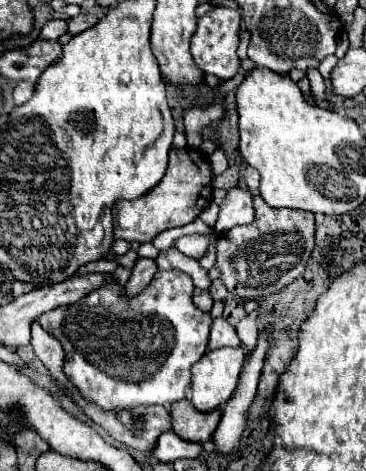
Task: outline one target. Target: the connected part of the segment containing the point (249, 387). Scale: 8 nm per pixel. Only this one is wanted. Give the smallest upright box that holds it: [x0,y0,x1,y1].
[213,334,269,454]

